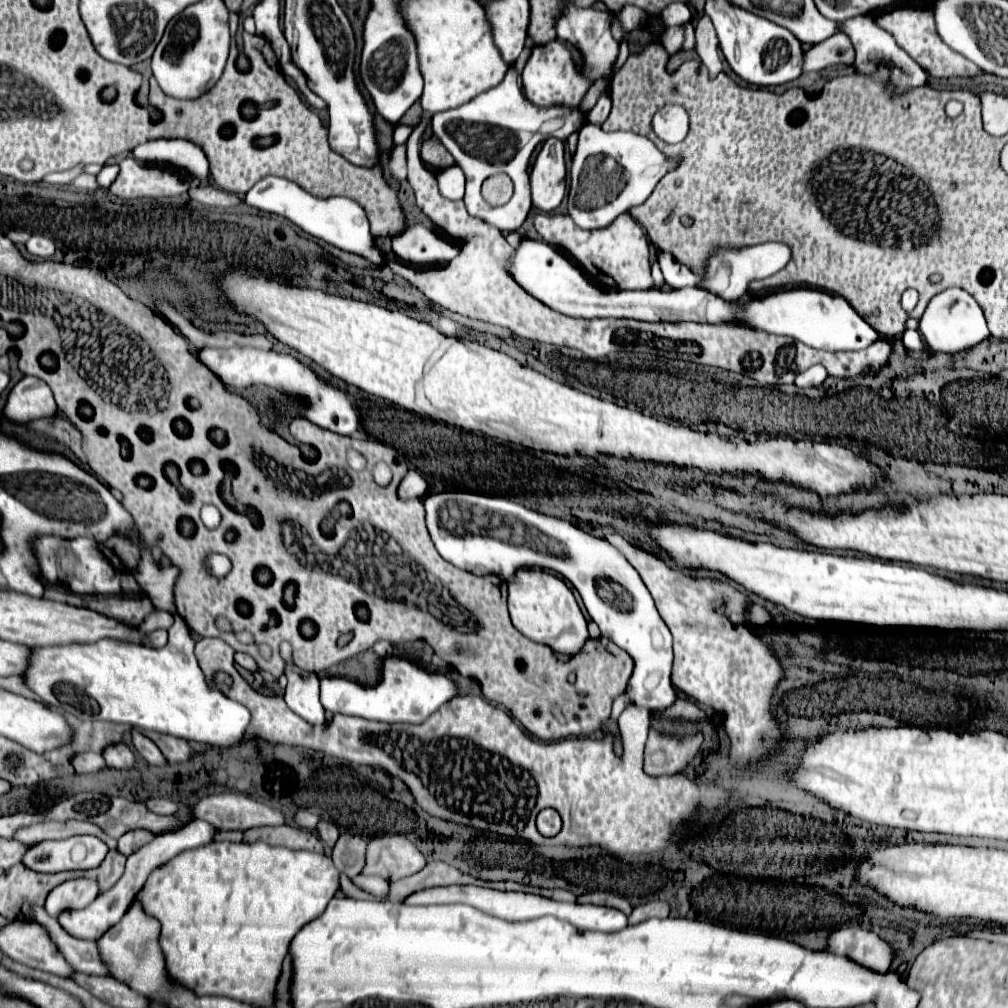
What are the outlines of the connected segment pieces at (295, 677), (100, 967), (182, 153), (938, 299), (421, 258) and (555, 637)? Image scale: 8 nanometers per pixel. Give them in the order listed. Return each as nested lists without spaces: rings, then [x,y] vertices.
[[[283,642],[280,646],[280,654],[286,662],[284,675],[288,677],[286,685],[286,695],[284,701],[286,705],[300,715],[304,721],[310,725],[324,725],[326,723],[326,711],[320,703],[320,680],[313,672],[301,670],[293,666],[292,649],[288,642]]]
[[[38,907],[34,909],[34,917],[32,921],[44,925],[50,933],[50,937],[54,939],[54,943],[58,945],[58,949],[62,951],[62,955],[66,957],[66,961],[78,971],[78,973],[86,973],[86,975],[102,975],[102,977],[110,977],[108,965],[102,961],[98,945],[94,941],[84,941],[84,939],[76,939],[72,935],[68,935],[60,923],[56,919],[52,919],[46,909]]]
[[[158,139],[138,145],[132,155],[150,165],[172,165],[184,169],[190,177],[198,179],[202,185],[208,183],[208,159],[198,145],[184,139]]]
[[[948,287],[940,293],[936,293],[928,305],[926,311],[916,327],[916,331],[906,331],[902,335],[902,343],[908,351],[918,351],[918,353],[960,353],[960,351],[968,351],[972,347],[976,347],[978,343],[982,343],[984,339],[988,339],[988,327],[982,315],[980,305],[976,303],[976,299],[966,293],[960,287]]]
[[[408,225],[402,235],[391,238],[391,243],[394,253],[402,261],[414,265],[446,265],[460,251],[460,247],[440,241],[440,237],[424,225]]]
[[[518,569],[508,581],[508,611],[514,627],[532,641],[550,645],[558,653],[576,655],[588,641],[586,619],[568,585],[544,569]]]

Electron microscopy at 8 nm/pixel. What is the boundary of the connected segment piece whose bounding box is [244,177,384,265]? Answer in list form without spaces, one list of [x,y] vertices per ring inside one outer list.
[[[264,177],[246,193],[244,201],[246,201],[246,205],[250,205],[258,211],[286,217],[288,221],[298,225],[302,231],[306,231],[312,237],[318,237],[342,251],[360,255],[376,265],[384,263],[382,253],[374,247],[374,239],[370,235],[370,223],[368,223],[364,209],[348,197],[332,196],[328,199],[318,199],[318,197],[310,195],[308,191],[304,191],[294,181],[288,181],[284,177]]]

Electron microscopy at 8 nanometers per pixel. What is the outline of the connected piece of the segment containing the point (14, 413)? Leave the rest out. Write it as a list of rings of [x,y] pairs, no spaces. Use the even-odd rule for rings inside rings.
[[[22,377],[10,391],[4,415],[16,423],[28,423],[38,417],[54,415],[56,403],[50,387],[38,377]]]

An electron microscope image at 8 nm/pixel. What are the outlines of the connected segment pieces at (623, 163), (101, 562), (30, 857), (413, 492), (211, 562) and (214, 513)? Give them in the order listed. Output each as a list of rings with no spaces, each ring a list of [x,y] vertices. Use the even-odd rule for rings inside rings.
[[[586,123],[578,131],[578,145],[572,155],[572,183],[568,193],[568,215],[582,229],[604,229],[622,213],[642,205],[658,181],[672,169],[672,161],[642,135],[632,131],[602,131]]]
[[[54,536],[36,537],[32,541],[34,557],[38,561],[40,573],[46,581],[58,585],[66,585],[72,593],[78,595],[118,595],[120,589],[120,569],[112,567],[110,561],[102,555],[98,543],[87,537],[77,539],[60,539]],[[60,567],[60,573],[58,573]]]
[[[92,835],[70,837],[64,841],[44,841],[24,855],[24,865],[40,873],[58,873],[70,869],[94,869],[106,857],[108,847]]]
[[[410,469],[402,477],[402,481],[398,485],[398,497],[402,497],[402,499],[408,499],[408,497],[426,497],[428,489],[429,485],[424,476],[420,475],[418,471]]]
[[[212,553],[212,555],[206,557],[204,567],[206,567],[206,571],[208,571],[212,577],[218,577],[218,579],[220,579],[220,577],[224,577],[224,575],[232,569],[232,563],[230,563],[230,559],[228,559],[226,555]]]
[[[204,505],[201,509],[201,520],[208,528],[217,527],[221,522],[220,511],[214,505]]]

